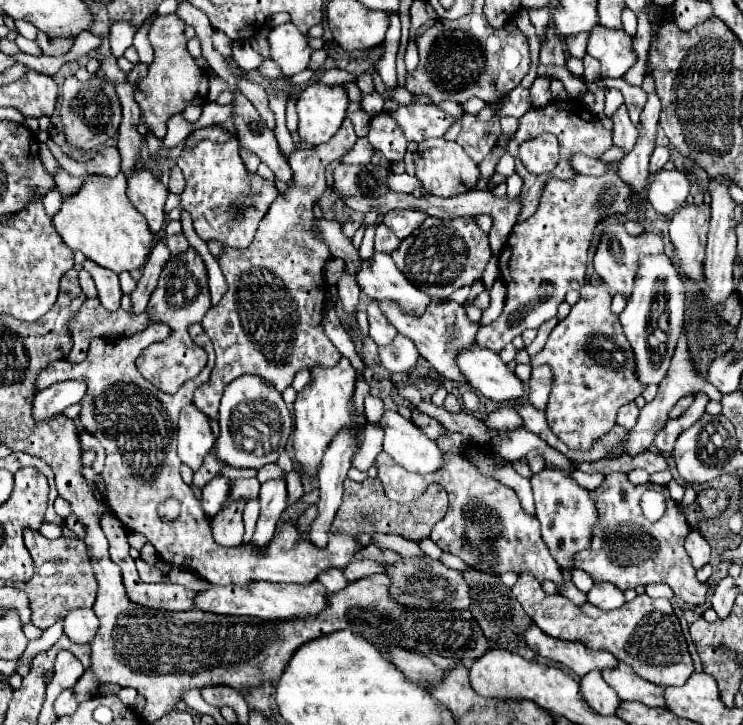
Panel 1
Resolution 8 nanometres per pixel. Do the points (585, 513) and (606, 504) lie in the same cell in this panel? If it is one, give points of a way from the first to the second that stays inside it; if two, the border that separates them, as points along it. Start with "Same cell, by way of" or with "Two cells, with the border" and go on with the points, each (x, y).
Two cells, with the border (574, 568), (576, 555), (591, 547), (593, 528), (596, 527), (597, 520), (599, 519), (598, 510), (592, 497), (592, 489)

